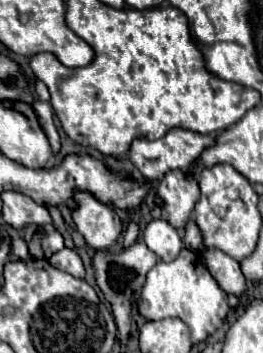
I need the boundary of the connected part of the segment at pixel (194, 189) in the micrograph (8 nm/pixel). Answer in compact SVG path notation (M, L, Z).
M169 170L157 186L157 194L165 202L167 220L181 230L191 218L191 210L199 198L199 184L187 170Z

